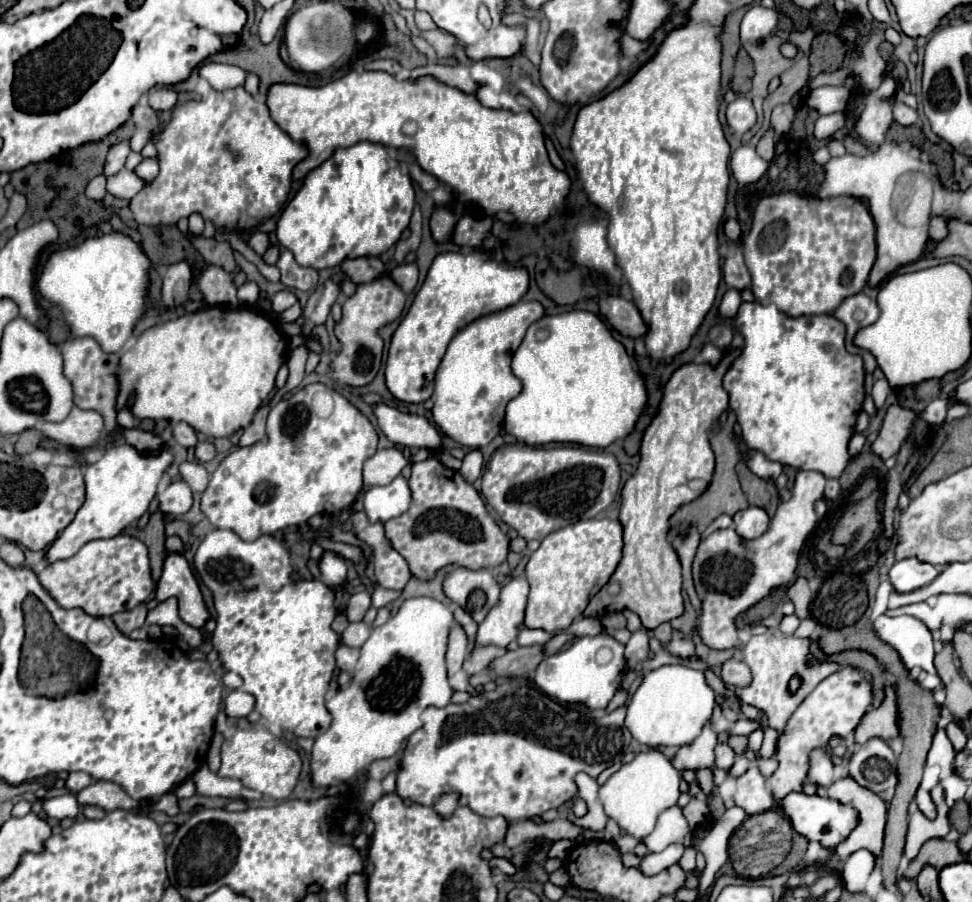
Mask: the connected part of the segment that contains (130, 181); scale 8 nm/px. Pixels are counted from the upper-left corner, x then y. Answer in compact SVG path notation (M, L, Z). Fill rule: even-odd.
M121 168L121 172L117 172L117 176L109 178L109 194L123 198L123 200L131 200L143 186L145 186L145 182L127 168Z

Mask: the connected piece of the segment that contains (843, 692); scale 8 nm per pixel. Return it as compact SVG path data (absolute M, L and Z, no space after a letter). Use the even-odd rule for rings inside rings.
M841 668L833 676L825 678L795 710L795 714L789 718L783 734L777 742L777 754L779 760L777 772L769 778L771 794L775 798L783 798L791 790L801 792L801 784L805 782L805 774L809 768L809 752L813 748L827 748L827 740L833 734L841 734L847 738L857 724L861 722L863 714L867 712L867 706L871 704L871 682L863 680L861 672L857 668Z

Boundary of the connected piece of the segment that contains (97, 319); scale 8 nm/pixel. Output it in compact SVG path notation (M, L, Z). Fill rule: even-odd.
M125 232L85 238L71 248L53 250L37 276L39 294L63 312L73 338L91 336L105 352L119 352L147 310L151 260L143 246ZM117 330L117 334L113 334Z

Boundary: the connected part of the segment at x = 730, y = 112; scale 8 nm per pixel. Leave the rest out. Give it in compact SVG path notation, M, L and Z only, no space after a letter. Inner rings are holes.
M737 98L727 106L727 124L735 134L745 134L755 124L755 110L751 110L749 98Z

